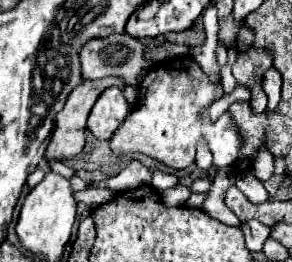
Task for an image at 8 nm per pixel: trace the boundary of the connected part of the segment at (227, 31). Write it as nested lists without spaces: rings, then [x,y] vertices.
[[[232,16],[222,20],[220,22],[220,34],[218,34],[218,40],[222,40],[226,46],[230,46],[238,36],[238,26],[232,22]]]

